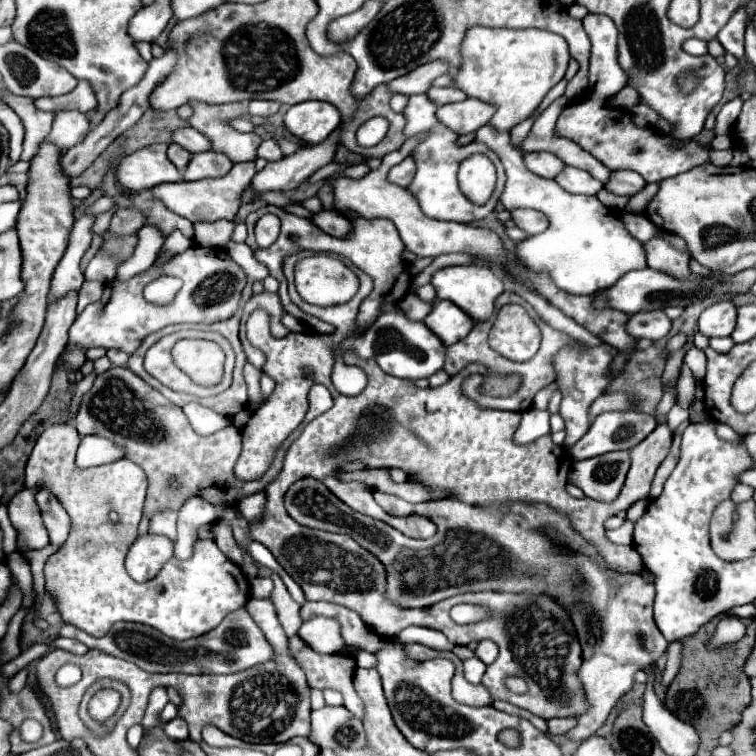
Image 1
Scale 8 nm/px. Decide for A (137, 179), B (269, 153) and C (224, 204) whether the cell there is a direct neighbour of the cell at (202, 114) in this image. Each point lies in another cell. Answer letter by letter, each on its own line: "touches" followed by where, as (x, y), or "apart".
A: apart
B: touches (257, 148)
C: touches (243, 161)

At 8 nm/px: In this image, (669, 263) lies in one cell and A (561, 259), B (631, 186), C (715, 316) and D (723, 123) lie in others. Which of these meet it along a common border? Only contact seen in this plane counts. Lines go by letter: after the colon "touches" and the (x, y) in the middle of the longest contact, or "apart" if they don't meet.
A: touches (645, 254)
B: apart
C: apart
D: apart

